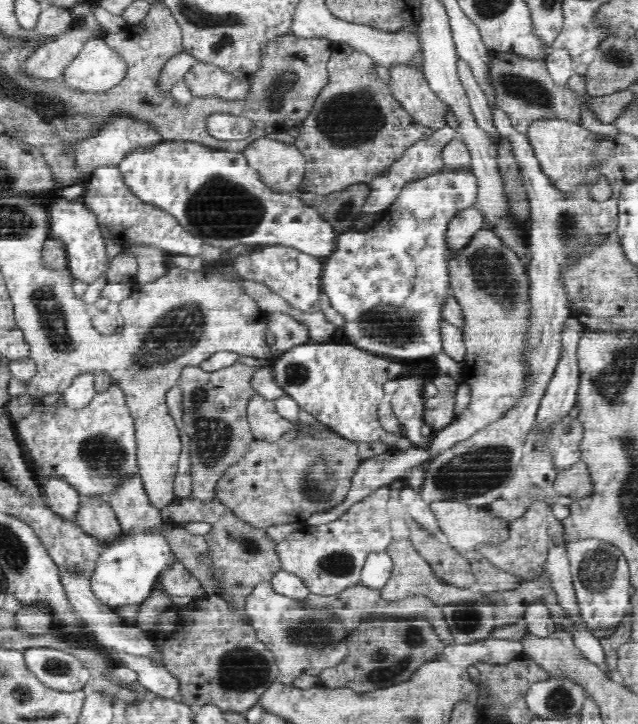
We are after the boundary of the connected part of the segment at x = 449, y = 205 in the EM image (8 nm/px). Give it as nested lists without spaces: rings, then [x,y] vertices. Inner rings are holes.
[[[446,169],[442,174],[434,174],[434,176],[421,178],[418,181],[407,183],[399,193],[396,201],[383,211],[385,215],[382,222],[369,232],[368,234],[358,234],[352,232],[343,233],[338,241],[337,251],[334,252],[332,257],[328,257],[323,274],[323,293],[330,297],[330,303],[334,308],[340,310],[345,316],[345,324],[343,330],[348,336],[347,342],[353,343],[364,350],[372,350],[377,355],[382,356],[396,356],[396,358],[422,358],[422,356],[430,357],[435,356],[432,360],[436,360],[437,368],[441,373],[450,374],[456,381],[461,381],[463,376],[461,363],[454,360],[451,356],[444,352],[442,341],[440,340],[440,333],[438,326],[440,326],[440,304],[443,297],[451,293],[447,284],[447,270],[446,270],[446,257],[445,251],[448,249],[446,236],[448,222],[455,216],[454,212],[459,210],[460,207],[470,206],[475,204],[477,200],[477,182],[475,181],[474,174],[469,173],[455,173],[448,172]]]

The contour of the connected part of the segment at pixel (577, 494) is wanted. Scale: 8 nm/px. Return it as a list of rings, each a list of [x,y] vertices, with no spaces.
[[[580,460],[566,472],[561,472],[553,484],[554,492],[570,496],[574,501],[592,496],[595,491],[587,462]]]

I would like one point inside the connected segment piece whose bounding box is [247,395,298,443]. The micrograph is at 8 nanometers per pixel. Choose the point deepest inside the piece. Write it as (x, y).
(266, 423)

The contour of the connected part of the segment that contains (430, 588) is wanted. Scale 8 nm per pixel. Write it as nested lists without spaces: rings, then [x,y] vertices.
[[[408,539],[390,540],[386,550],[393,558],[393,571],[387,583],[381,588],[382,596],[386,600],[400,600],[410,594],[423,594],[431,598],[439,605],[474,602],[482,605],[493,605],[493,598],[480,591],[476,586],[471,588],[460,588],[454,583],[448,583],[437,574],[434,574],[431,564],[416,550],[412,541]]]

